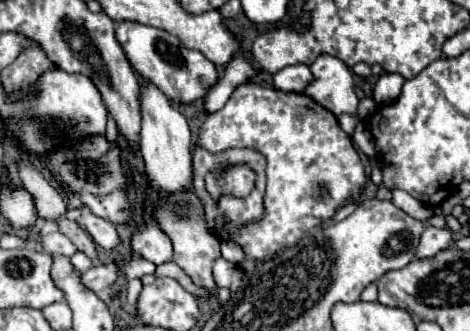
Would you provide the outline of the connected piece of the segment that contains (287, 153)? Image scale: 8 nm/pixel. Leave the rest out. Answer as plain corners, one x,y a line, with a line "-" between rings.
256,83
238,85
230,101
206,117
198,141
214,153
228,147
254,147
268,159
266,215
262,223
254,223
232,235
246,257
254,261
270,259
280,249
296,245
304,231
334,217
346,201
356,201
366,183
364,165
352,139
340,129
338,119
300,93
282,93

